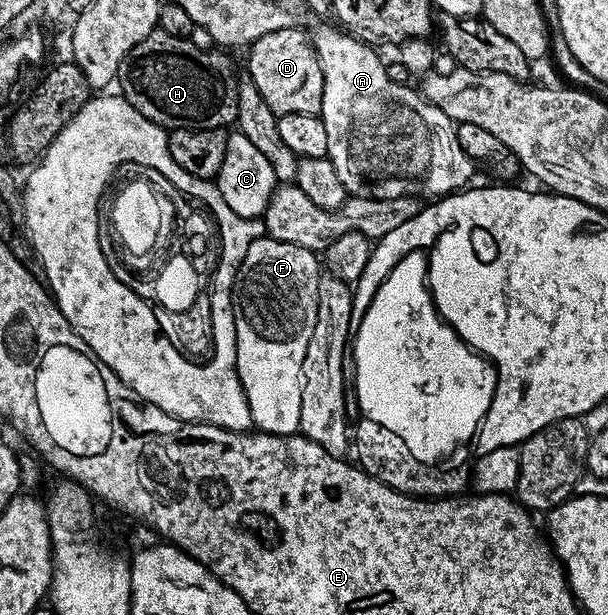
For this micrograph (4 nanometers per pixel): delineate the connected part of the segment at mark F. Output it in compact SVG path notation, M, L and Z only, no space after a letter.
M259 236L249 245L237 269L231 295L231 313L237 337L237 375L251 408L253 426L262 434L295 434L300 431L303 356L307 356L307 344L311 341L311 332L315 332L315 312L319 312L319 280L322 273L322 263L314 251L268 236Z

